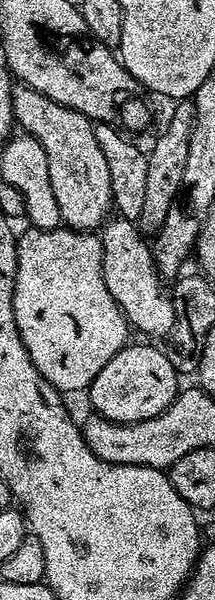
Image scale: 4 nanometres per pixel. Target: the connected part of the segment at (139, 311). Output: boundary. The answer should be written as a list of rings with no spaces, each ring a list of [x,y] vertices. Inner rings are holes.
[[[113,215],[106,220],[99,230],[101,246],[103,247],[103,273],[104,282],[117,306],[124,311],[126,321],[132,328],[137,328],[149,335],[168,336],[171,327],[174,325],[174,305],[170,296],[165,293],[159,283],[161,283],[160,273],[157,271],[153,259],[152,246],[143,239],[142,232],[138,226],[120,215]]]

